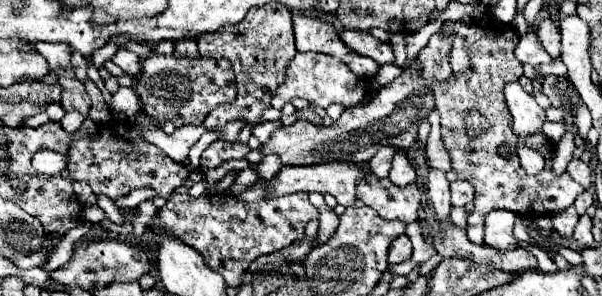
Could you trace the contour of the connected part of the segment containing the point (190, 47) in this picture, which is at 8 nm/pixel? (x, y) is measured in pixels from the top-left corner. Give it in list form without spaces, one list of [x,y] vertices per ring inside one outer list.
[[[180,39],[180,43],[174,43],[174,55],[176,57],[198,57],[196,39]]]

